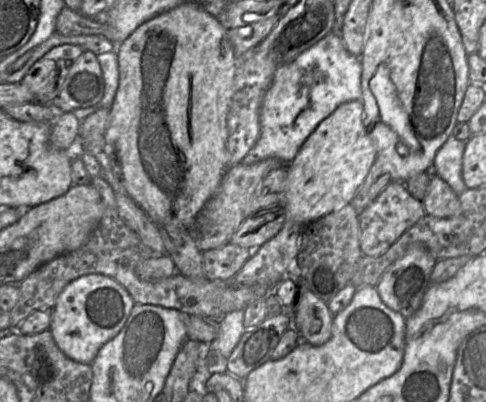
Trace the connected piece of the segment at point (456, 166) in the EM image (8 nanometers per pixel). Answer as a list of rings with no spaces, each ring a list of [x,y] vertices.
[[[451,134],[437,151],[433,161],[436,175],[441,177],[457,194],[468,189],[462,178],[462,159],[466,142],[458,140]]]

